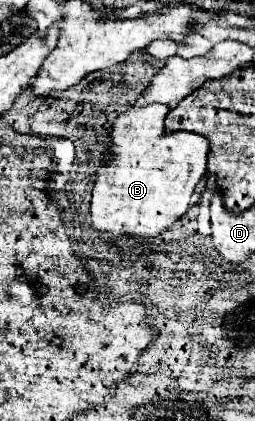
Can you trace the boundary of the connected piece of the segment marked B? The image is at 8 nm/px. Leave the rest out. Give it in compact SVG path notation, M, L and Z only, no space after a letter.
M129 105L111 129L111 159L97 171L91 197L91 223L99 231L133 235L141 239L167 231L193 203L197 181L207 171L209 141L189 131L165 133L169 105Z

